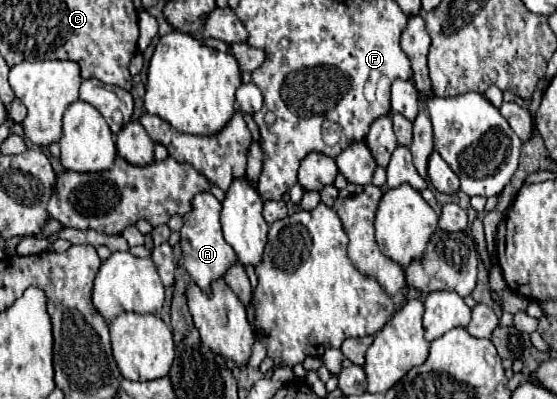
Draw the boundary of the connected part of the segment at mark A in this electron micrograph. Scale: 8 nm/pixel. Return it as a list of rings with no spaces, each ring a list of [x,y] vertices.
[[[197,193],[191,211],[183,215],[183,227],[181,227],[181,249],[183,249],[183,265],[191,279],[205,291],[209,291],[209,283],[213,279],[219,279],[225,275],[225,269],[233,261],[237,261],[237,255],[233,253],[233,247],[223,239],[221,233],[221,203],[211,193]]]

